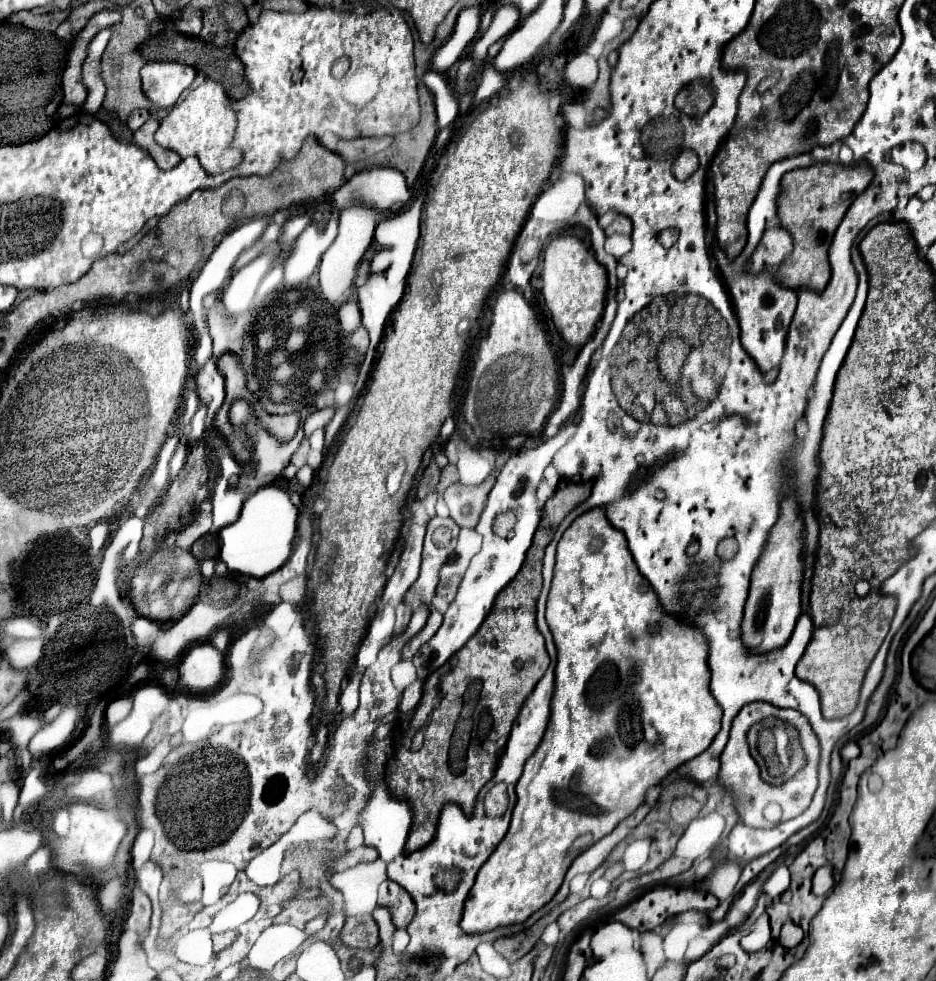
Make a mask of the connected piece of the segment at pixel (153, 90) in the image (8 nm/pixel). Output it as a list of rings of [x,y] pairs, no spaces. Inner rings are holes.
[[[148,62],[142,68],[142,88],[156,110],[170,110],[194,78],[196,70],[180,62]]]

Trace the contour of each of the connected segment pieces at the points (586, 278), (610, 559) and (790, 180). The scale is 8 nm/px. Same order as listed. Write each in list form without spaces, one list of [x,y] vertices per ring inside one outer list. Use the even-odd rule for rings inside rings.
[[[556,236],[544,250],[542,262],[542,296],[550,308],[554,326],[570,346],[584,346],[592,336],[596,322],[604,312],[606,296],[606,268],[576,236]]]
[[[594,508],[594,510],[578,516],[572,522],[572,526],[562,534],[562,540],[558,542],[554,578],[552,578],[552,588],[550,588],[548,602],[546,602],[546,622],[550,626],[550,632],[554,636],[554,644],[558,648],[556,684],[554,684],[554,696],[552,696],[550,722],[548,722],[548,728],[546,728],[546,734],[544,734],[540,746],[526,760],[524,772],[522,772],[520,780],[516,784],[518,800],[516,800],[516,806],[512,810],[510,830],[506,832],[502,842],[496,846],[496,850],[492,852],[490,860],[486,860],[486,864],[480,868],[480,872],[476,876],[476,882],[474,882],[474,886],[472,886],[468,898],[466,898],[462,920],[460,920],[460,928],[468,936],[492,932],[492,930],[496,930],[500,926],[522,924],[528,916],[532,916],[546,902],[550,902],[552,896],[556,894],[556,890],[560,888],[560,884],[562,884],[562,880],[566,876],[566,870],[570,868],[574,858],[580,852],[584,852],[586,848],[594,846],[604,836],[608,836],[626,816],[630,816],[644,802],[644,794],[646,794],[648,788],[656,786],[668,772],[672,772],[680,764],[692,760],[692,756],[698,756],[700,752],[704,752],[710,746],[712,738],[718,734],[720,706],[716,704],[716,700],[708,692],[710,672],[708,672],[708,656],[706,656],[708,650],[704,648],[704,636],[700,636],[700,632],[696,628],[680,624],[672,616],[662,612],[662,608],[660,608],[660,604],[656,600],[656,594],[652,592],[648,580],[644,580],[644,576],[640,576],[640,572],[636,570],[636,564],[632,560],[632,554],[628,552],[628,544],[626,544],[624,534],[620,530],[612,528],[612,524],[606,520],[604,510],[600,510],[600,508]],[[594,536],[600,536],[604,540],[604,546],[598,552],[590,552],[588,550],[590,540]],[[600,686],[608,686],[608,688],[604,688],[604,692],[608,694],[604,704],[600,704],[600,692],[602,692]],[[574,794],[576,796],[586,796],[590,800],[590,806],[588,808],[570,808],[570,798]]]
[[[864,162],[848,166],[816,164],[810,168],[800,168],[784,174],[778,196],[778,222],[780,228],[784,228],[794,240],[792,254],[788,256],[788,260],[784,258],[780,268],[774,272],[776,280],[784,288],[790,290],[812,288],[814,292],[822,292],[826,288],[826,284],[830,282],[828,248],[850,204],[850,200],[842,202],[840,196],[844,192],[860,194],[870,184],[870,180],[872,180],[872,170]]]

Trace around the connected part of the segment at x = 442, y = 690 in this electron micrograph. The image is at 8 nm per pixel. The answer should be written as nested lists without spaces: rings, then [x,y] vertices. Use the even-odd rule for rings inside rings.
[[[568,484],[546,502],[542,524],[548,524],[548,530],[536,530],[526,562],[516,578],[498,594],[478,632],[450,662],[428,676],[422,700],[416,706],[408,728],[394,738],[394,752],[386,762],[386,784],[394,798],[406,798],[408,804],[412,804],[414,816],[406,854],[420,850],[434,840],[444,804],[458,804],[464,814],[470,816],[478,792],[492,780],[512,724],[520,714],[520,706],[532,694],[536,682],[544,676],[550,664],[544,638],[536,628],[536,600],[542,588],[540,570],[544,548],[554,538],[554,532],[566,514],[586,498],[588,486]],[[420,728],[424,728],[422,748]]]

